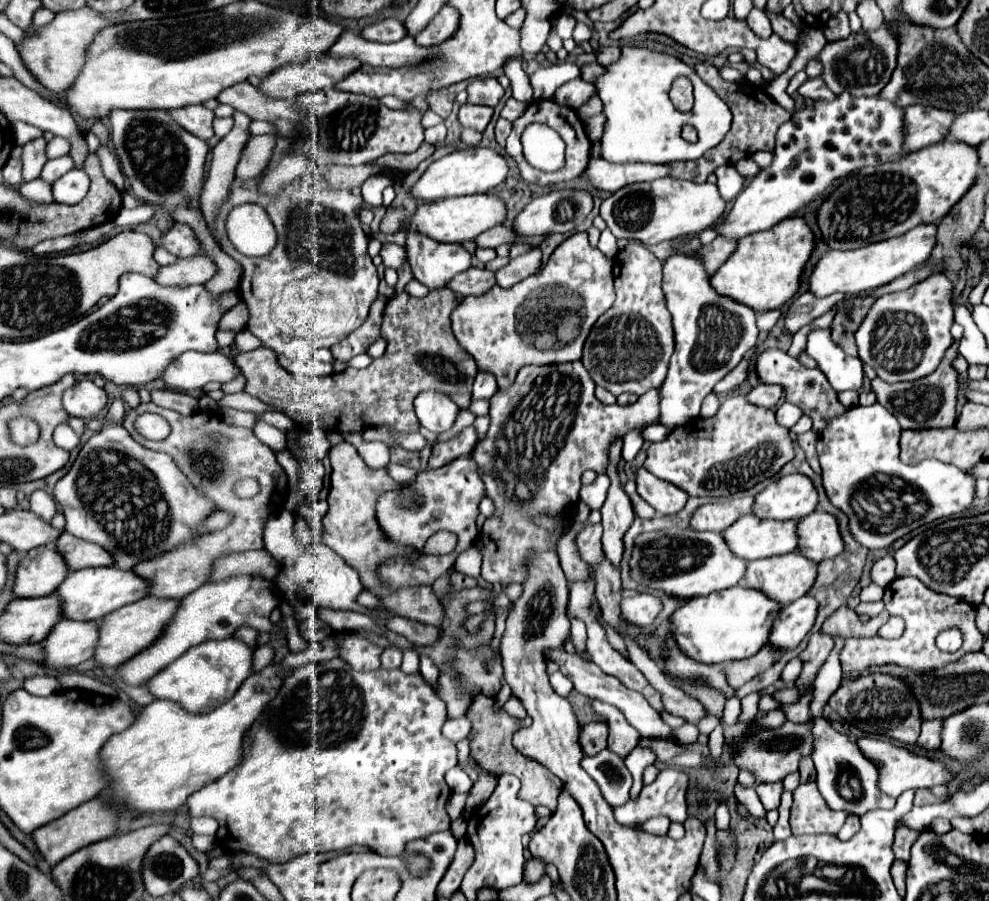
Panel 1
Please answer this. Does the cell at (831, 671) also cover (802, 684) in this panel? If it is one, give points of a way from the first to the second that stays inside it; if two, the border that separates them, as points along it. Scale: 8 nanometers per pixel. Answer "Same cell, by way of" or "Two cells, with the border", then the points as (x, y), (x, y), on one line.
Two cells, with the border (813, 687), (818, 671), (822, 668), (822, 665), (824, 665), (824, 663), (828, 660), (828, 657), (831, 655), (831, 652), (834, 650), (835, 640)

